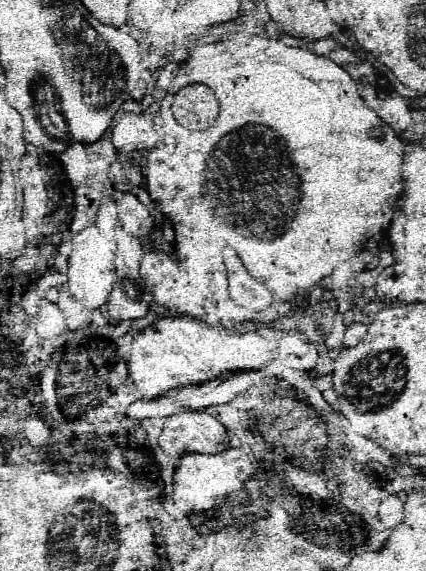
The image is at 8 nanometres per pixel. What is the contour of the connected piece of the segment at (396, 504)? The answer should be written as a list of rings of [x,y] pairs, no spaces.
[[[392,497],[380,507],[380,521],[384,523],[384,527],[394,527],[396,523],[402,521],[402,517],[404,517],[404,503],[400,497]]]

